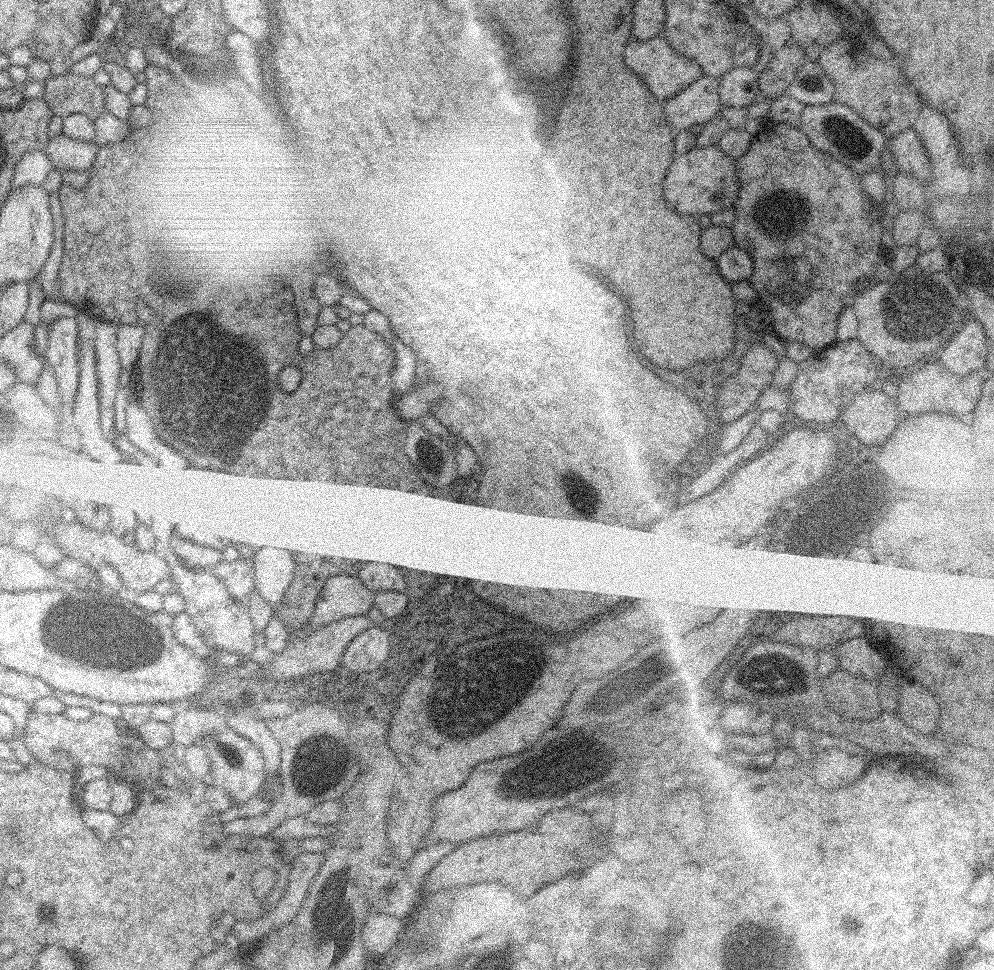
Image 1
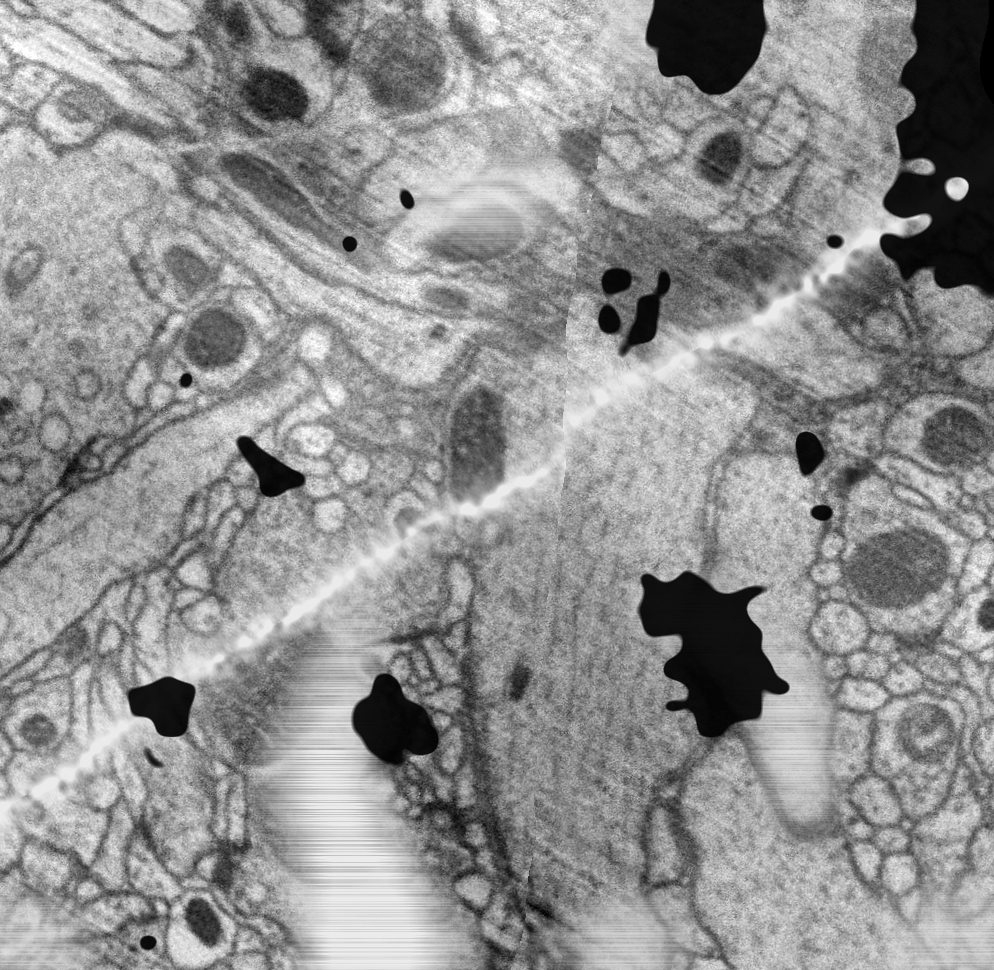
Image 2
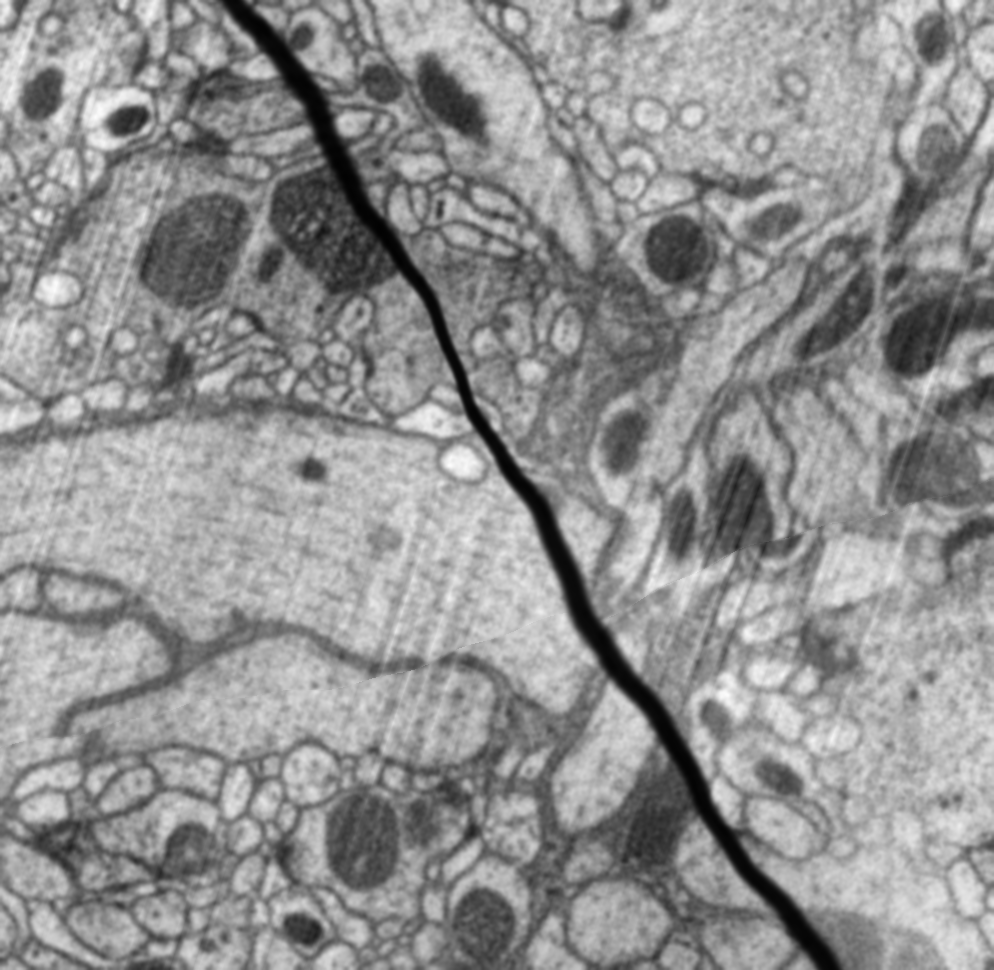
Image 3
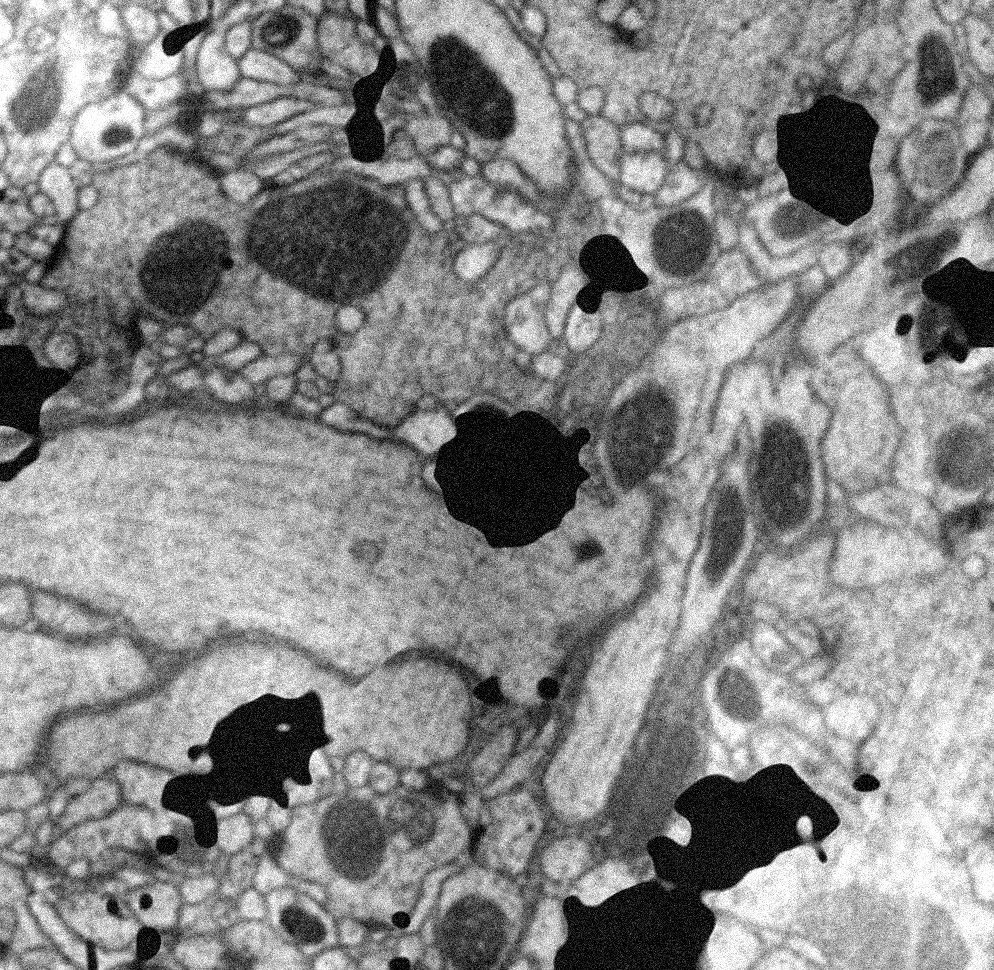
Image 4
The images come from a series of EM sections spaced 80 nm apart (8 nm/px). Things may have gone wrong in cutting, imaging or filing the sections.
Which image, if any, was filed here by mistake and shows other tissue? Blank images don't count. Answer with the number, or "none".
none

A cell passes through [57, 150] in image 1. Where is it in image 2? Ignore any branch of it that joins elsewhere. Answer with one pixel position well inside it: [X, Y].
[252, 969]

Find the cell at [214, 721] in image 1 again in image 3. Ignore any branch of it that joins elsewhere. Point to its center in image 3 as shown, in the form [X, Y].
[588, 136]

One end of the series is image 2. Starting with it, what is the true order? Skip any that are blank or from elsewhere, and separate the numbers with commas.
2, 3, 4, 1

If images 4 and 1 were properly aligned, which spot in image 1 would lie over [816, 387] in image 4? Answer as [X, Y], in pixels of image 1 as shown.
[506, 828]

